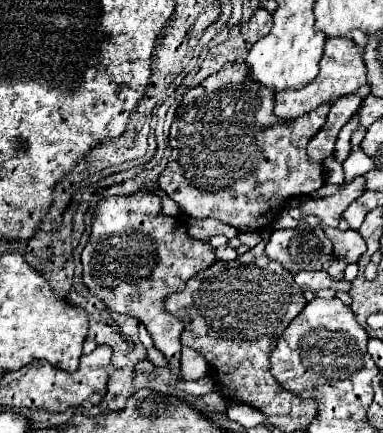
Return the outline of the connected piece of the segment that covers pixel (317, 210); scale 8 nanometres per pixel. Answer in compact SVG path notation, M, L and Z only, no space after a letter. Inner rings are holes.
M356 176L352 182L344 184L336 194L326 196L326 198L308 200L308 202L304 202L302 206L289 208L288 213L291 217L299 220L305 215L318 216L324 226L338 226L340 214L342 214L342 212L348 208L348 204L350 204L352 200L356 200L364 190L366 190L366 176ZM292 208L298 208L298 210L294 210L294 214L290 214Z

